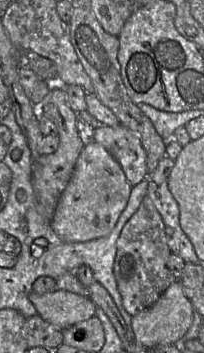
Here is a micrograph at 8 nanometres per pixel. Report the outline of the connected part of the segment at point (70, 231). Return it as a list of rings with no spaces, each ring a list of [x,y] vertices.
[[[84,145],[73,174],[57,203],[50,225],[55,234],[70,243],[105,237],[114,229],[127,206],[132,185],[118,161],[101,145]]]

